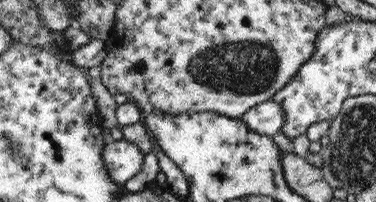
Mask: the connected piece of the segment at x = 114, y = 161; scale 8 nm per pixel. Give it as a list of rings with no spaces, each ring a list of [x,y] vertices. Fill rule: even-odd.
[[[125,139],[106,144],[103,148],[103,162],[107,172],[115,184],[122,186],[141,170],[143,158],[143,152]]]

